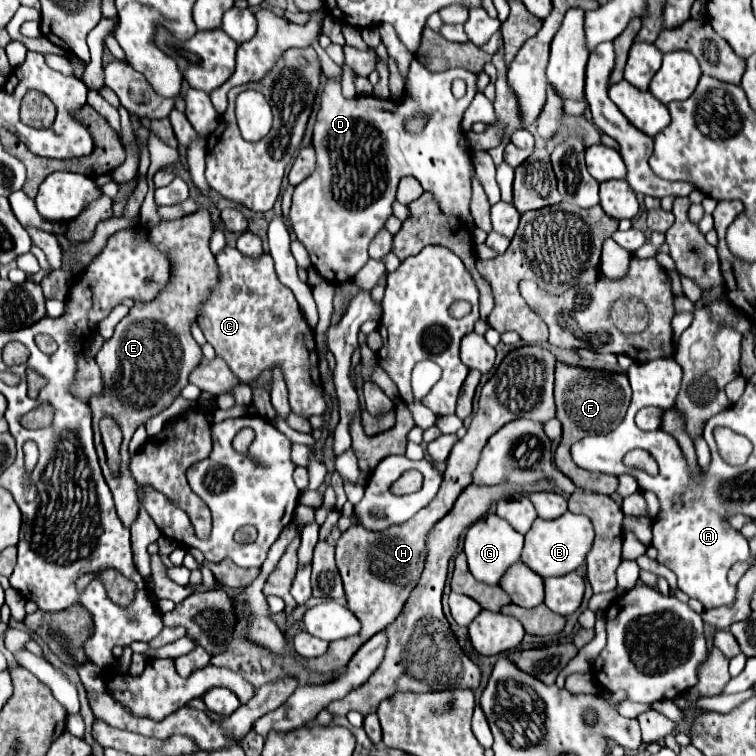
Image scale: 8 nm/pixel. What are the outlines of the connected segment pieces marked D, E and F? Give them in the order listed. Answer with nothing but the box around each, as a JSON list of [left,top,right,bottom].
[[290,59,476,283],[88,207,218,525],[554,363,630,495]]

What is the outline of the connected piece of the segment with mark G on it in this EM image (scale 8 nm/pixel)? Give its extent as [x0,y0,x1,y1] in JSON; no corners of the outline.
[464,513,524,585]

